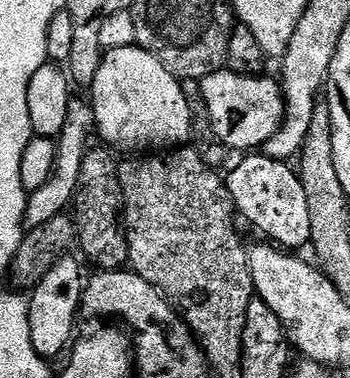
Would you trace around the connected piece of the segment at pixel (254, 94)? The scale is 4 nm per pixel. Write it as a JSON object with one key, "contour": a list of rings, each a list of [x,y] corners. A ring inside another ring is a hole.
{"contour":[[[224,68],[201,79],[203,95],[201,101],[206,107],[209,130],[216,134],[231,150],[255,152],[263,148],[267,141],[283,125],[285,99],[280,83],[268,76],[246,78],[232,74]]]}

